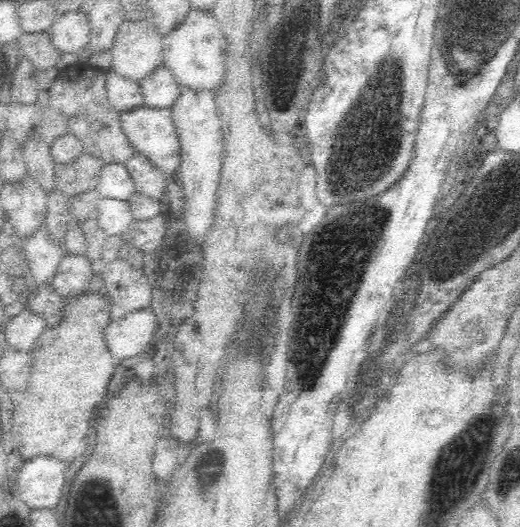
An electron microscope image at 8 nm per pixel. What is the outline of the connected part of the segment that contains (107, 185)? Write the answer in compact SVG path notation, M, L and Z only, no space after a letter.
M109 163L101 169L99 179L97 179L97 191L103 197L113 197L113 199L129 199L135 193L135 183L129 177L129 171L121 163Z

